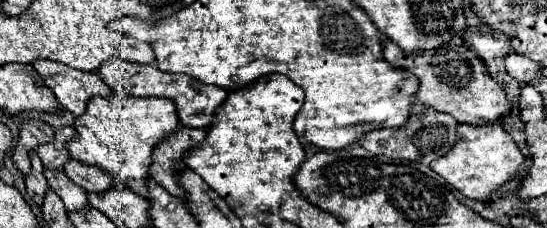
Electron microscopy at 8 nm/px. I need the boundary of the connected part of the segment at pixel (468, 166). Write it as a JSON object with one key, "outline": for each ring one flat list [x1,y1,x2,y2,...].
{"outline":[[484,125,484,127,458,127,458,141,456,145,430,167,446,179,452,187,456,187,464,197,488,201,506,181,510,181,524,163,524,155,516,147,514,139,498,125]]}

